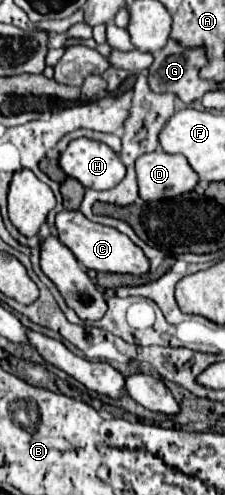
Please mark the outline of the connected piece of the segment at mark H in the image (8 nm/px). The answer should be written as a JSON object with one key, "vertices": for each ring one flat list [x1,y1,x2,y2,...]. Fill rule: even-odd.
{"vertices":[[87,138,71,140,59,156,59,166,67,176,93,190,109,190,125,176,119,156,109,146]]}

